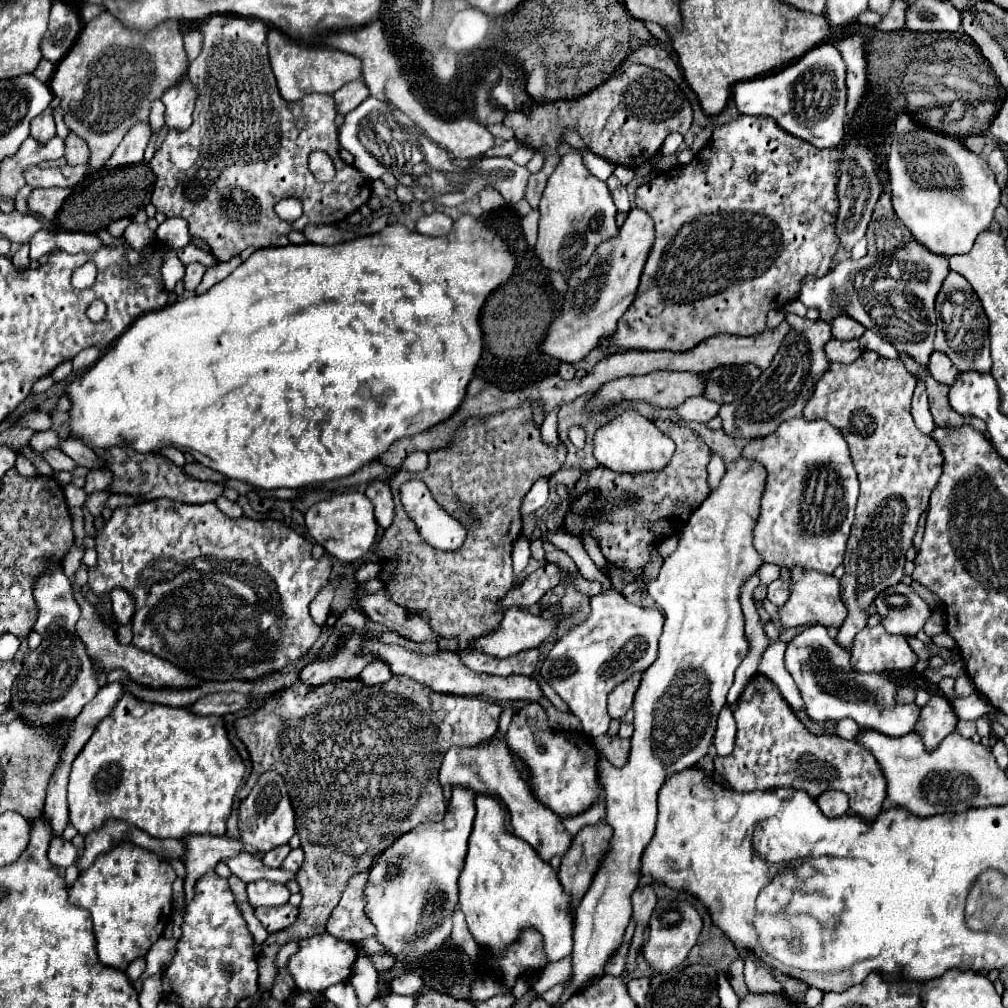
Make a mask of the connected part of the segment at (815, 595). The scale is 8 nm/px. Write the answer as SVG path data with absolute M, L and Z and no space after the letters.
M800 567L792 569L792 593L784 607L780 607L780 621L784 627L810 627L810 625L824 625L836 627L844 623L848 609L840 597L840 581L834 575L824 575L818 571L802 571Z

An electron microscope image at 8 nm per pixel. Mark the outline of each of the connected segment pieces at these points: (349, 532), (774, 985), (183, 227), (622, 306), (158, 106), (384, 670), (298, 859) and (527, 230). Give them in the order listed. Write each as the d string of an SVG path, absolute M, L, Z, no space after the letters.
M358 491L338 493L338 495L332 495L328 499L314 503L306 511L304 519L306 519L306 527L308 527L310 535L314 537L314 541L320 543L330 557L334 557L338 561L346 561L346 563L356 561L368 553L368 549L374 543L376 529L378 529L372 503L368 501L368 497L364 493L358 493Z
M746 957L744 979L752 993L782 993L782 985L774 979L770 969L760 965L752 957Z
M170 217L170 219L166 219L160 227L158 227L158 231L156 231L156 237L162 241L162 243L166 243L168 247L172 247L172 249L182 249L182 247L186 247L188 243L190 243L190 233L188 233L188 223L186 223L186 219L182 219L182 217Z
M632 209L618 235L606 239L604 245L600 243L588 263L564 277L568 283L568 293L564 295L562 313L550 323L540 345L542 353L564 363L578 363L604 339L616 333L620 317L628 311L636 297L642 267L652 247L652 237L652 219L642 209Z
M154 99L152 101L150 125L152 125L152 133L158 133L164 127L164 103L160 99Z
M372 661L362 669L362 683L366 683L366 685L386 683L390 677L392 677L392 671L382 661Z
M298 847L298 849L292 849L292 853L284 859L282 867L288 869L288 871L298 871L300 865L302 865L302 861L304 861L304 851Z
M530 211L530 213L522 219L522 229L524 229L524 235L526 235L528 245L534 247L536 235L538 235L538 211Z

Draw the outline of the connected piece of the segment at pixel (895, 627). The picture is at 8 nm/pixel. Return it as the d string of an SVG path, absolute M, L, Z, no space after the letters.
M896 583L884 589L874 599L880 623L888 633L916 635L926 619L930 617L930 607L912 591L910 585Z

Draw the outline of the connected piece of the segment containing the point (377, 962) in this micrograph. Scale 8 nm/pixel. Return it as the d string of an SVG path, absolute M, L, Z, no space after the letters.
M374 954L372 956L372 961L377 970L388 971L395 964L395 958L389 954L378 955Z

